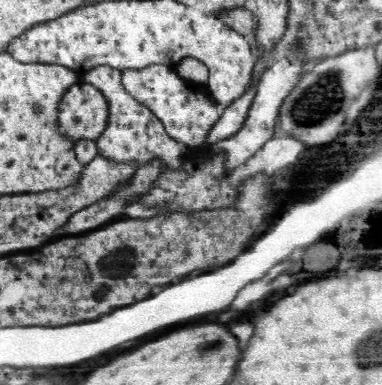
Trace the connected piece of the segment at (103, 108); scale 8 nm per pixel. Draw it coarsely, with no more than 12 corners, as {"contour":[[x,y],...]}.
{"contour":[[85,81],[61,99],[65,136],[96,140],[106,129],[107,99]]}

